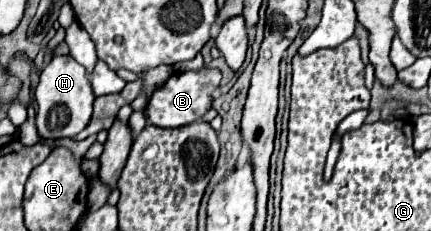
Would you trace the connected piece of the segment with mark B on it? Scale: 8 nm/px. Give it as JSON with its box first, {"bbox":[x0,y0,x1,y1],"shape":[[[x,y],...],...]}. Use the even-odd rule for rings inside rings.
{"bbox":[145,68,221,128],"shape":[[[201,68],[197,72],[177,72],[173,74],[155,94],[151,96],[145,116],[153,126],[159,128],[179,128],[185,124],[193,124],[201,120],[201,116],[211,108],[211,96],[215,88],[219,88],[221,82],[221,72],[219,70],[209,70]]]}

